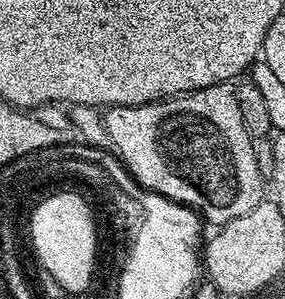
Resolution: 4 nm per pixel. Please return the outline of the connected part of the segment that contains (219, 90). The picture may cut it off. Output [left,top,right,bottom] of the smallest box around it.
[103,84,267,227]

